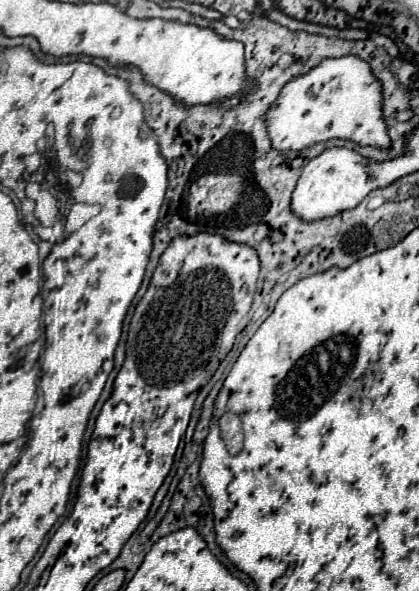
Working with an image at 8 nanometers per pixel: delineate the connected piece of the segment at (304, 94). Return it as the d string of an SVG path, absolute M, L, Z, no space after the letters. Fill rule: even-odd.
M344 55L344 57L328 57L322 59L316 67L312 67L306 75L292 77L280 91L278 99L266 111L266 129L272 141L272 149L276 151L302 151L316 143L328 139L350 139L362 147L372 145L380 149L390 147L388 127L384 127L382 117L382 87L380 81L372 75L368 61L360 59L358 55Z

